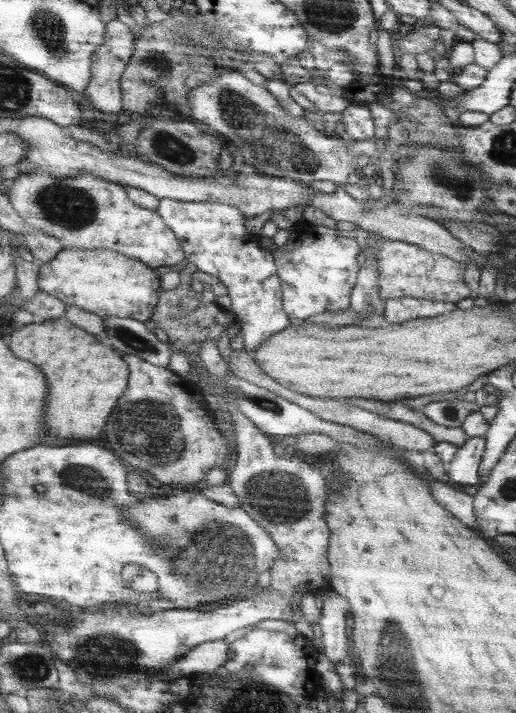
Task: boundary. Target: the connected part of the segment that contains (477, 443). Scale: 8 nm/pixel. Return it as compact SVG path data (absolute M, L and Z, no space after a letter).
M484 437L468 438L457 447L448 462L447 478L457 484L473 486L478 482L478 464L484 451Z

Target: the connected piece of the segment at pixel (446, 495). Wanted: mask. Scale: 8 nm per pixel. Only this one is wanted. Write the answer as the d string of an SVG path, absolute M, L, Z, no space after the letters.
M430 477L429 485L435 498L439 498L439 502L443 502L443 506L447 506L447 510L451 510L451 514L455 514L455 518L459 518L459 522L467 522L467 526L471 526L471 528L475 526L476 528L471 495L455 490L444 482Z

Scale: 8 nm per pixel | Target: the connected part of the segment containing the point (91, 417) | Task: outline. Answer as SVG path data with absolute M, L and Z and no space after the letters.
M64 317L16 327L8 345L18 358L35 362L47 376L51 386L47 406L51 436L87 442L89 438L105 433L107 418L130 382L131 370L120 352Z

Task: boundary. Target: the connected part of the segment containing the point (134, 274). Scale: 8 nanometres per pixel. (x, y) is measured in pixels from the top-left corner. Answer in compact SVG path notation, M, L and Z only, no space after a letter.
M63 249L51 262L43 263L40 290L103 318L111 316L147 323L155 314L162 290L161 273L147 263L116 250Z

